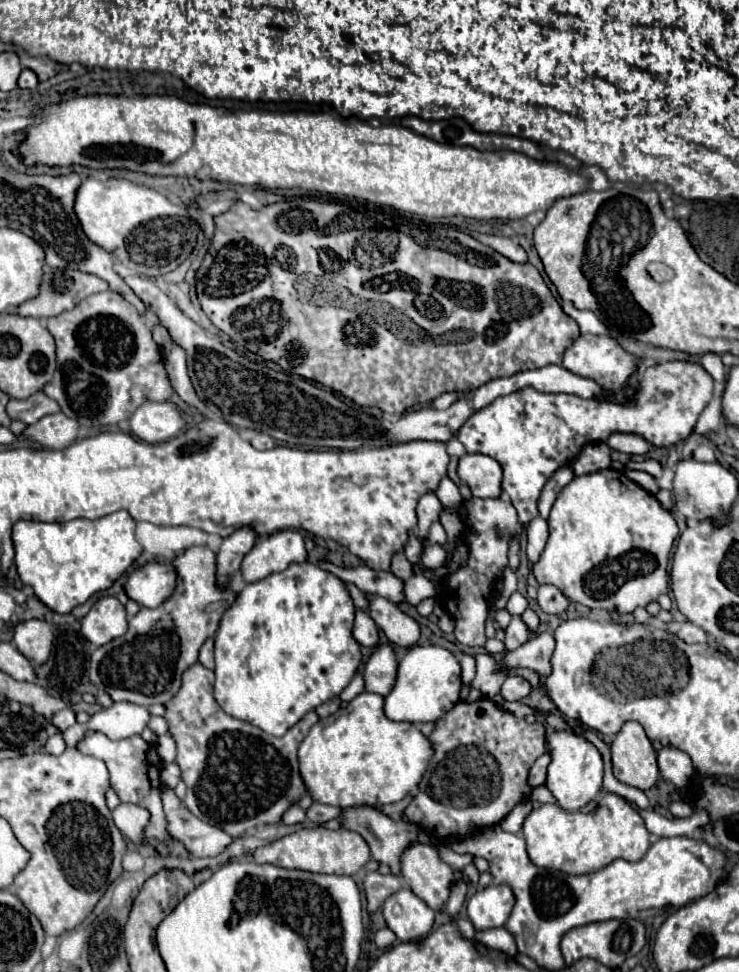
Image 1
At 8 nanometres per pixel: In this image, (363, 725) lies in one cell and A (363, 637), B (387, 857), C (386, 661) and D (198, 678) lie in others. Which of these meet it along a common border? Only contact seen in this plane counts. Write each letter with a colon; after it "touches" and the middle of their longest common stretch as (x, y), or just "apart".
A: apart
B: touches (360, 806)
C: touches (374, 692)
D: touches (297, 756)

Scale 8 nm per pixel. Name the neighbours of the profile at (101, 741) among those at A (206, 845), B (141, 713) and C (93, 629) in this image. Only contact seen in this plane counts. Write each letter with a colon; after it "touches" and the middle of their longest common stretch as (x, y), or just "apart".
A: touches (164, 814)
B: touches (113, 738)
C: apart

